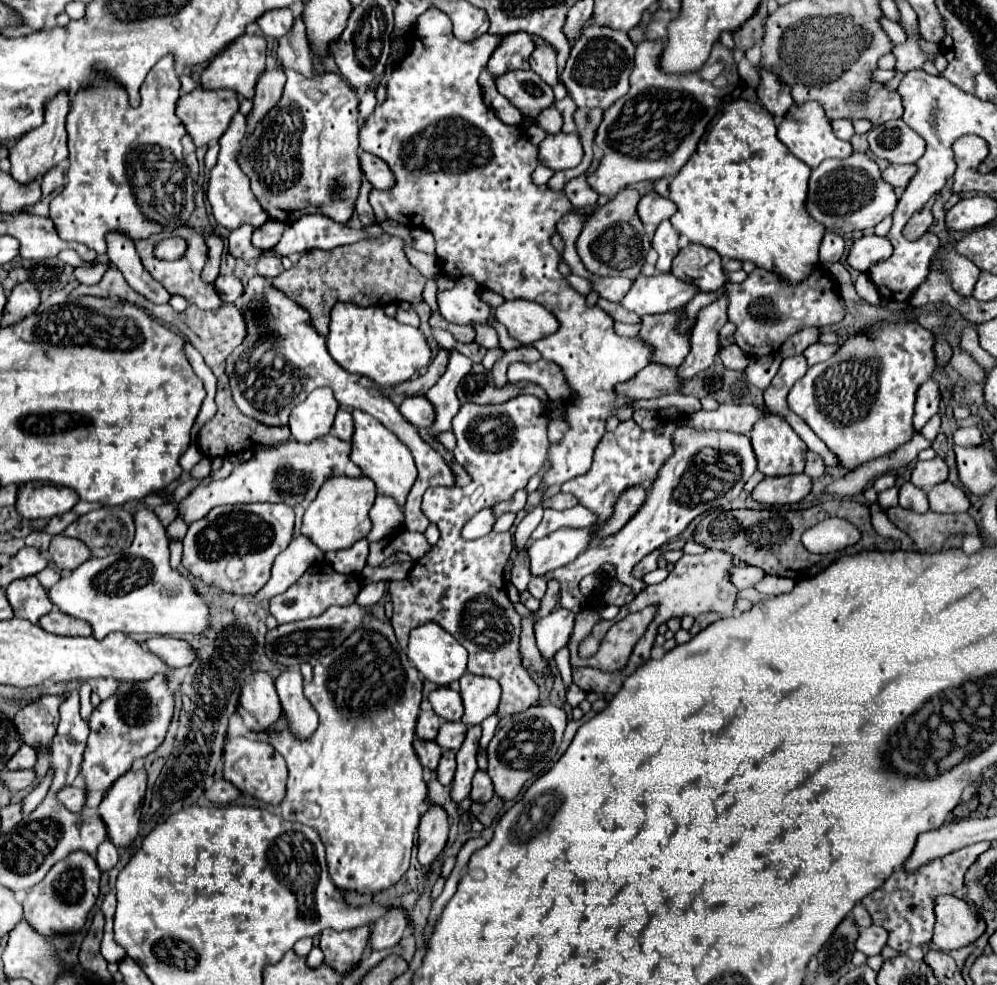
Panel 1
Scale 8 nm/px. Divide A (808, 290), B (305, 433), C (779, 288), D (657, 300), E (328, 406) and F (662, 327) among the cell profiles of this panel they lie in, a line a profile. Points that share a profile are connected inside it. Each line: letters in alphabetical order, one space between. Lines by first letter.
A C
B E
D
F

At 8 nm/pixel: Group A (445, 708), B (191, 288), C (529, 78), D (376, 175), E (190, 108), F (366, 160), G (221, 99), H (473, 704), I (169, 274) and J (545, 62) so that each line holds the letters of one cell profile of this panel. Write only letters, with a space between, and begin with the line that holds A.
A
B I
C
D F
E G
H
J

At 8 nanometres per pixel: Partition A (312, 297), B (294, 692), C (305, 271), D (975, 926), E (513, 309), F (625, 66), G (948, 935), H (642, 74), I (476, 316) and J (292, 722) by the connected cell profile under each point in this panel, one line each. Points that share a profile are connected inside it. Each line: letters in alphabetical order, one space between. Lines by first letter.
A C
B J
D G
E
F
H
I

